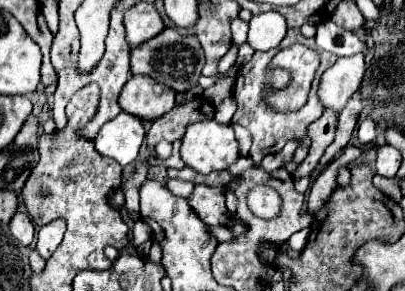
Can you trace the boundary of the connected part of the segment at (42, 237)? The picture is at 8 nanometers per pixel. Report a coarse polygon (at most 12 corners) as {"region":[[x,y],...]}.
{"region":[[64,219],[36,233],[36,251],[46,261],[64,237]]}

